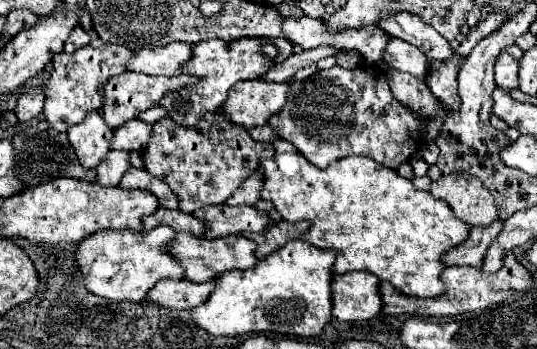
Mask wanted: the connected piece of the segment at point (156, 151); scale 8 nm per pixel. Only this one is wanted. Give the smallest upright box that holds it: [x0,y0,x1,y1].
[144,113,274,213]

